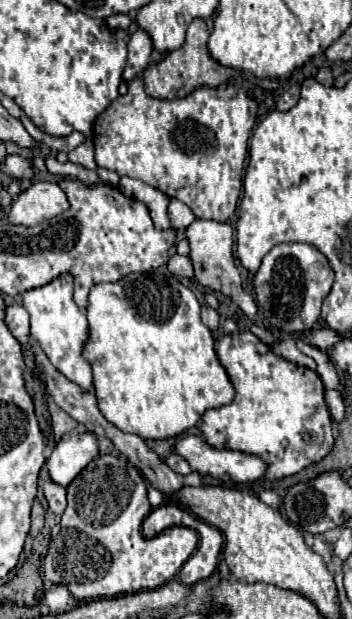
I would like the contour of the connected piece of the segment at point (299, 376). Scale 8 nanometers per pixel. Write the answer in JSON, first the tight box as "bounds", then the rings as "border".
{"bounds":[202,332,334,480],"border":[[[240,332],[224,336],[216,342],[216,354],[220,364],[226,368],[228,378],[236,390],[234,400],[228,406],[208,410],[202,416],[202,438],[212,448],[228,448],[244,454],[260,456],[266,462],[266,480],[280,480],[298,474],[306,466],[320,462],[334,444],[332,418],[324,400],[324,384],[320,376],[304,366],[296,366],[280,356],[276,356],[268,344],[256,338],[252,332]]]}

